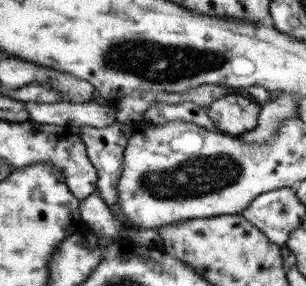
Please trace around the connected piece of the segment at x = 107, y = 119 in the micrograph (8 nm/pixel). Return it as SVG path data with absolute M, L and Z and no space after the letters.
M96 100L86 103L56 103L23 102L28 112L29 120L40 124L63 126L77 129L79 126L103 128L116 123L115 108L110 105L100 105Z

